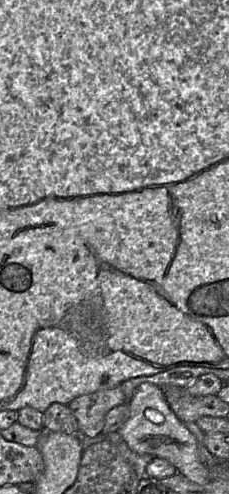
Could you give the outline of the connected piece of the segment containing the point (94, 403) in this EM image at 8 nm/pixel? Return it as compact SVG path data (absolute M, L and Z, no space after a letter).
M120 385L84 394L73 399L67 406L75 416L81 437L97 437L104 428L106 414L126 402Z

